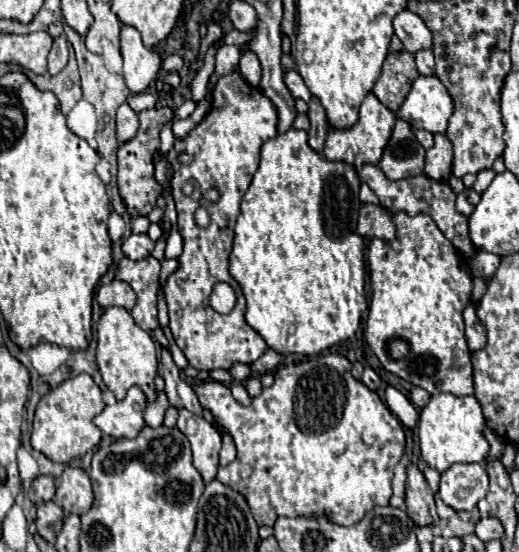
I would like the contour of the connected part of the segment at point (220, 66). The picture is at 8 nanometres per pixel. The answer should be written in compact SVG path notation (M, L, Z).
M222 46L216 54L216 70L214 74L210 76L210 84L208 84L208 90L212 90L214 82L224 74L224 72L230 72L236 64L238 64L238 58L240 58L240 48L238 46Z

